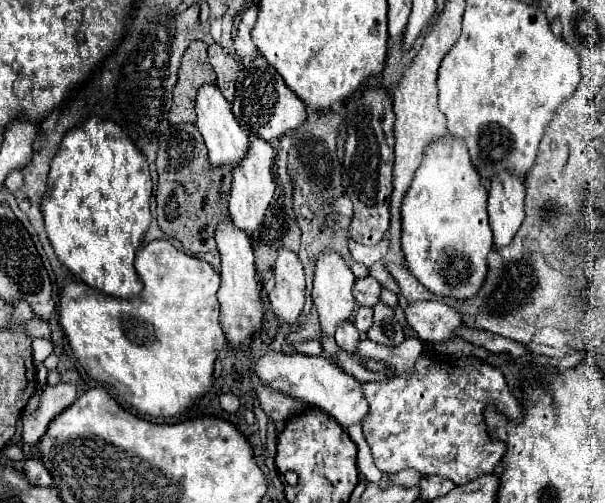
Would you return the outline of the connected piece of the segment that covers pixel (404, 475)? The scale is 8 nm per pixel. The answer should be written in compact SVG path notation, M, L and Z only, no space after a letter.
M402 470L402 472L398 472L398 474L392 474L390 478L388 478L388 482L390 484L400 484L400 486L418 486L420 484L420 480L422 480L424 476L416 470Z

